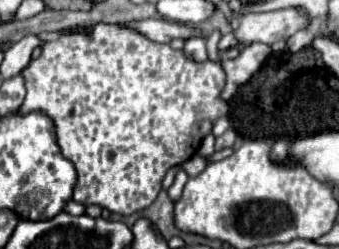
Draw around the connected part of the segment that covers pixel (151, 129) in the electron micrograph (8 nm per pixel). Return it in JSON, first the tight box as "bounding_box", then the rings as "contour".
{"bounding_box":[19,23,229,215],"contour":[[[95,23],[91,27],[85,27],[85,31],[77,31],[75,29],[61,29],[61,31],[53,31],[53,33],[41,33],[39,39],[43,41],[43,51],[37,59],[31,59],[29,65],[21,71],[23,79],[25,79],[25,89],[27,89],[27,95],[25,95],[25,101],[19,109],[21,115],[27,115],[27,113],[33,113],[33,111],[41,111],[45,113],[53,125],[55,125],[55,135],[57,135],[57,145],[61,149],[61,155],[65,159],[69,159],[75,169],[77,169],[77,183],[75,183],[75,189],[73,189],[73,201],[77,203],[83,203],[83,205],[99,205],[99,207],[105,207],[113,213],[119,213],[119,215],[131,215],[139,209],[145,209],[149,207],[155,197],[159,195],[161,191],[161,183],[163,183],[163,177],[165,173],[171,169],[171,167],[177,167],[177,165],[183,165],[187,159],[193,157],[193,147],[195,147],[195,153],[199,151],[201,147],[201,141],[205,139],[205,135],[211,133],[213,129],[213,123],[227,115],[229,113],[229,103],[225,99],[221,99],[221,91],[225,87],[225,71],[219,63],[215,61],[191,61],[185,57],[183,51],[175,51],[171,49],[171,45],[167,43],[155,43],[151,39],[147,39],[145,35],[141,35],[139,31],[127,27],[127,25],[121,25],[121,23]]]}

